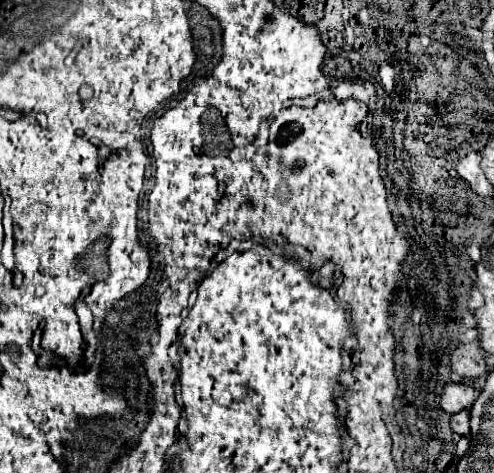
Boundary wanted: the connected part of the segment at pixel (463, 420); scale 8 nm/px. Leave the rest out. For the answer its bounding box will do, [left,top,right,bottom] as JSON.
[449,412,469,436]

